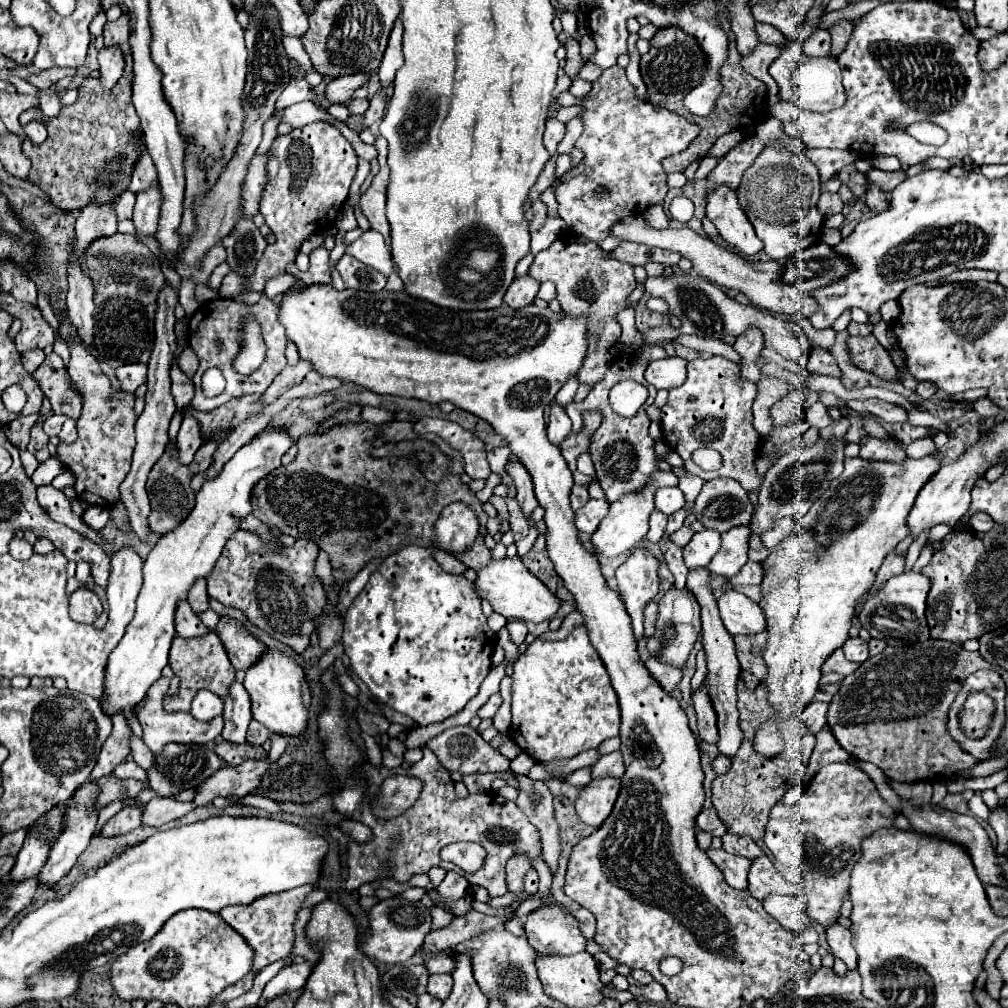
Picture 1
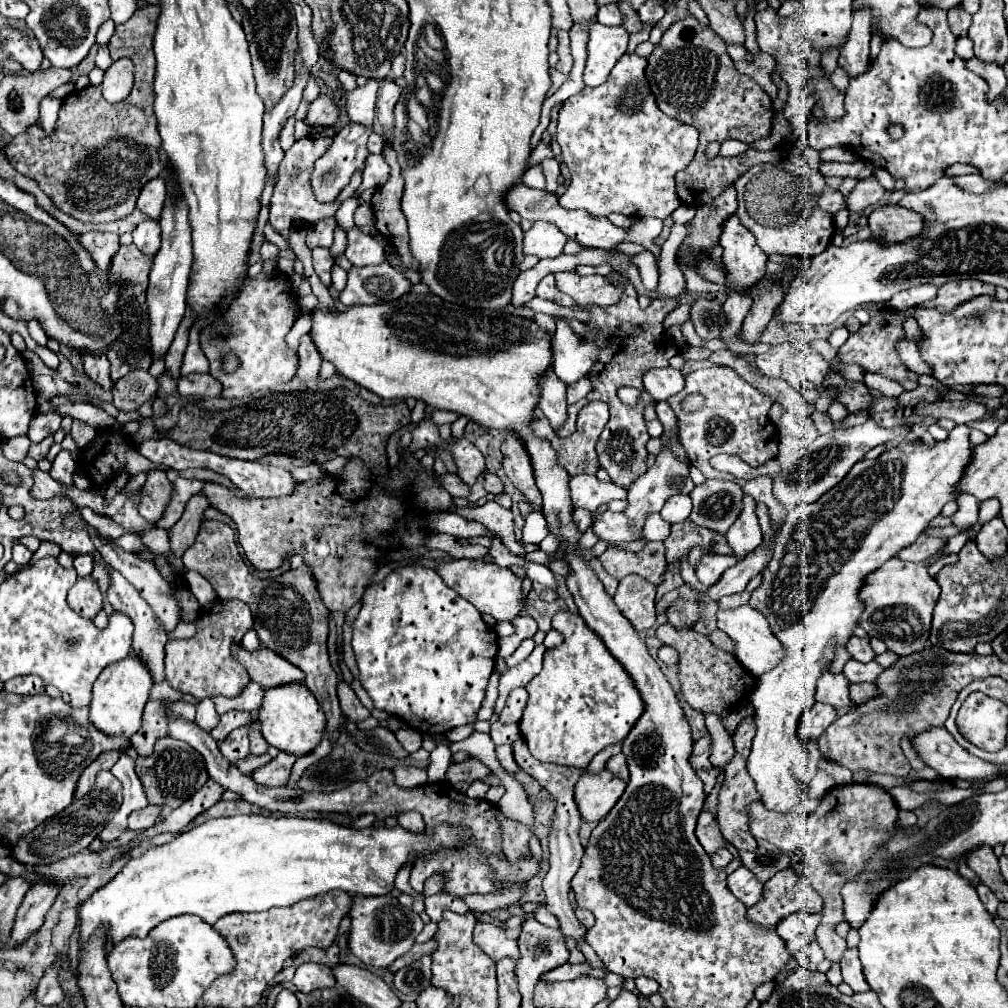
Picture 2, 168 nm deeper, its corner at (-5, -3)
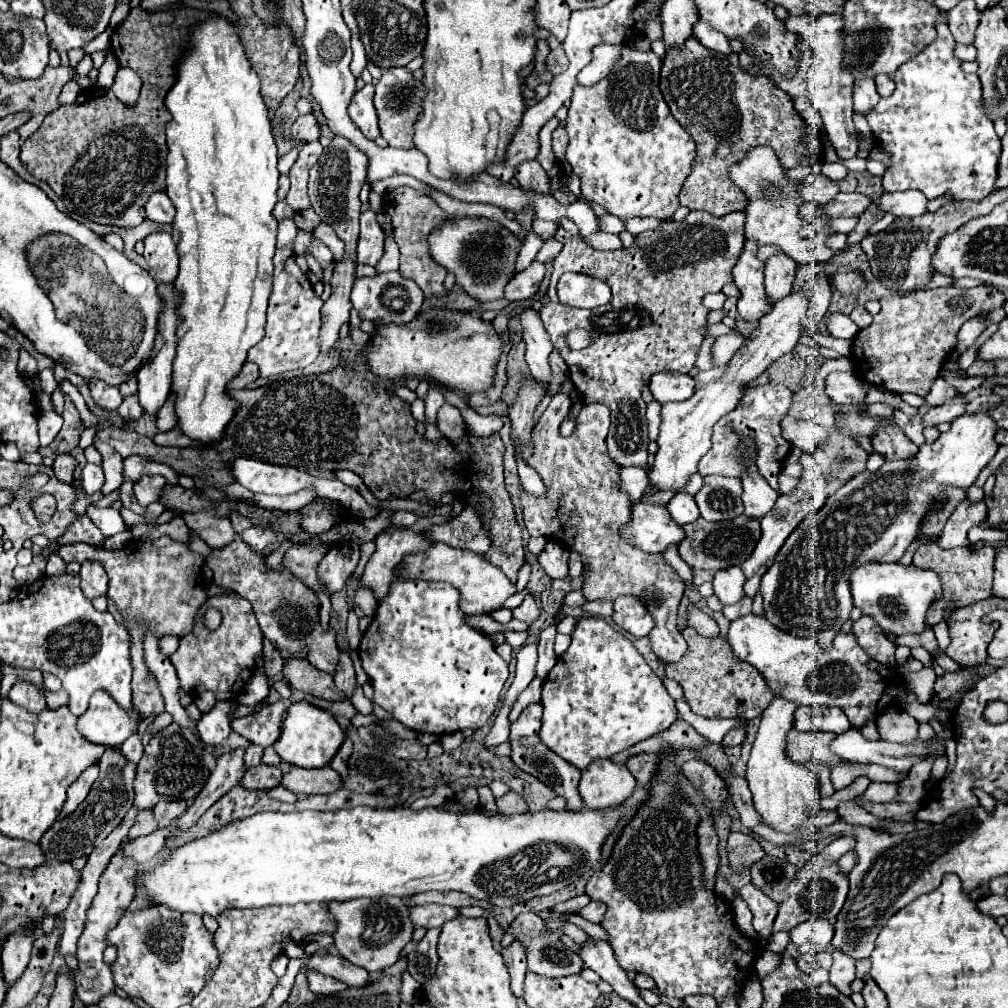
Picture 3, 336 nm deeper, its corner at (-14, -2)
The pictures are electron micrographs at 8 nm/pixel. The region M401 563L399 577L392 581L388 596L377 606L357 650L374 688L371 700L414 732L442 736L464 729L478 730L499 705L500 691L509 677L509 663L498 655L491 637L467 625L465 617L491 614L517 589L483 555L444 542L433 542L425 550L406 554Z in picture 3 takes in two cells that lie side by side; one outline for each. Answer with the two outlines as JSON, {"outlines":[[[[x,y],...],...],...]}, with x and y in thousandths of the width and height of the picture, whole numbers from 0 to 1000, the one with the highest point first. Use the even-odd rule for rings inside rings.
{"outlines":[[[[430,538],[422,546],[403,550],[398,559],[399,563],[395,566],[396,573],[443,577],[449,580],[455,588],[456,604],[463,611],[487,609],[513,587],[511,580],[506,577],[506,573],[502,572],[494,562],[487,561],[485,557],[482,557],[479,551],[440,538]]],[[[392,573],[387,580],[385,591],[374,601],[373,609],[367,618],[367,622],[359,630],[355,648],[359,656],[362,668],[366,673],[366,677],[371,683],[370,697],[374,697],[381,705],[385,705],[389,712],[399,717],[404,723],[411,724],[415,727],[430,727],[430,729],[442,729],[450,727],[450,725],[458,725],[460,723],[474,724],[484,716],[487,709],[491,707],[493,699],[495,699],[496,686],[504,674],[505,658],[502,658],[491,645],[491,638],[484,630],[478,628],[466,620],[463,620],[461,612],[462,608],[456,604],[454,585],[443,577],[429,577],[420,575],[408,575],[400,573]]]]}

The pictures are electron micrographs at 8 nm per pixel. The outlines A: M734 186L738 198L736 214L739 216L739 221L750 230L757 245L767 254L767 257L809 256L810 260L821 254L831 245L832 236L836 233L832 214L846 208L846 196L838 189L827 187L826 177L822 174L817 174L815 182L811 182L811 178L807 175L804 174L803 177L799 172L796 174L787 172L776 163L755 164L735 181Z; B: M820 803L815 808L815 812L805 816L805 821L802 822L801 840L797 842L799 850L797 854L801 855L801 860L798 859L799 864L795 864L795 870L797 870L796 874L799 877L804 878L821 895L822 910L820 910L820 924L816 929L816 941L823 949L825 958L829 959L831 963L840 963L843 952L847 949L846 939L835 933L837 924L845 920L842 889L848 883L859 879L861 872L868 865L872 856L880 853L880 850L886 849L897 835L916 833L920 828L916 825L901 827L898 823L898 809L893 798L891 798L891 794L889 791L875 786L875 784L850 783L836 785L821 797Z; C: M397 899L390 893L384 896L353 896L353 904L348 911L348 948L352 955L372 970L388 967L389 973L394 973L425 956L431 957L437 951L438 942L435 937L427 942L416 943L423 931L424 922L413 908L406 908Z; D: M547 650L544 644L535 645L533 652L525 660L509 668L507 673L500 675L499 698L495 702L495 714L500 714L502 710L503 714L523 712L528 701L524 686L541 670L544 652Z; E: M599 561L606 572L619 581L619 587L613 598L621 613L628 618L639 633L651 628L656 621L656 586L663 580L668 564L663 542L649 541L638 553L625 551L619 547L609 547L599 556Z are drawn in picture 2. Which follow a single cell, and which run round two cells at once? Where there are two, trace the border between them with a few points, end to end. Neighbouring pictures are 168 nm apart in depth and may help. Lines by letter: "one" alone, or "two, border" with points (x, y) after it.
A: two, border (827, 187), (818, 198), (818, 204), (831, 215)
B: one
C: two, border (416, 943), (407, 953), (401, 955), (388, 967)
D: two, border (523, 687), (517, 686), (508, 694), (503, 709)
E: two, border (619, 581), (628, 573), (637, 573), (648, 579), (655, 586)

